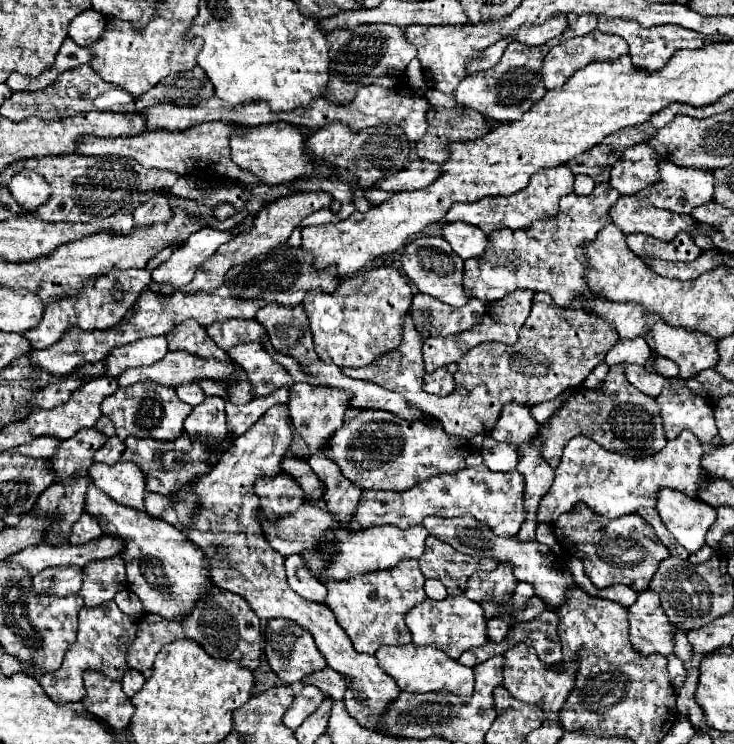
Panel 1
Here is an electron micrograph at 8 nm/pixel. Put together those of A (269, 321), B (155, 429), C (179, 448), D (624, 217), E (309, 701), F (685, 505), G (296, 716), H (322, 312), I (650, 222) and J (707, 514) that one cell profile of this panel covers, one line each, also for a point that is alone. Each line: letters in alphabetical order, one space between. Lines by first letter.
A
B
C
D I
E G
F J
H

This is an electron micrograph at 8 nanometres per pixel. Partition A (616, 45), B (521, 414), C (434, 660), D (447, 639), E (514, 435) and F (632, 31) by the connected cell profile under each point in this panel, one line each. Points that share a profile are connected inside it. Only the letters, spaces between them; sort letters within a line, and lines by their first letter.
A
B E
C
D
F

